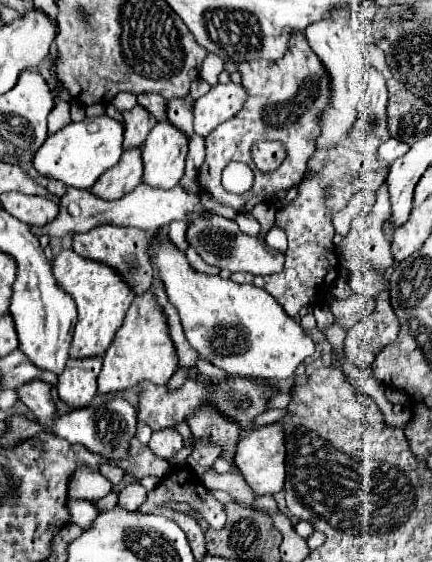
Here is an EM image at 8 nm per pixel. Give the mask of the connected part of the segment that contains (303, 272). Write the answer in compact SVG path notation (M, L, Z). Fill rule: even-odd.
M376 70L369 72L364 96L360 96L356 106L357 116L352 132L340 146L332 150L314 152L314 156L308 162L308 168L314 170L316 176L302 182L296 200L292 200L290 204L286 204L276 212L276 218L284 220L284 232L288 234L284 270L272 276L254 276L254 274L238 272L230 276L234 282L244 282L264 288L280 302L280 306L292 318L298 316L298 310L304 304L324 303L325 299L320 298L326 295L339 274L337 270L339 261L335 246L332 244L332 236L334 236L332 214L342 210L354 192L358 190L376 192L378 186L388 176L388 166L376 158L376 148L390 138L386 128L386 102L388 102L386 80Z

